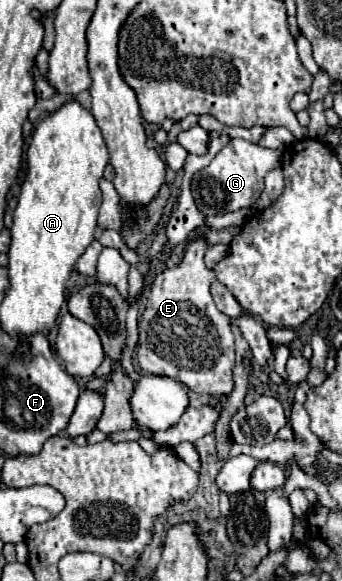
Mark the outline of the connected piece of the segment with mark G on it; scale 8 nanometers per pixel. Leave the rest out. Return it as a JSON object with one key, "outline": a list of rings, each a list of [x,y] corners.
{"outline":[[[232,138],[214,160],[192,178],[192,196],[198,210],[206,216],[228,214],[240,208],[250,208],[256,204],[260,192],[264,190],[264,176],[268,170],[280,166],[280,150],[260,148],[242,138]]]}

